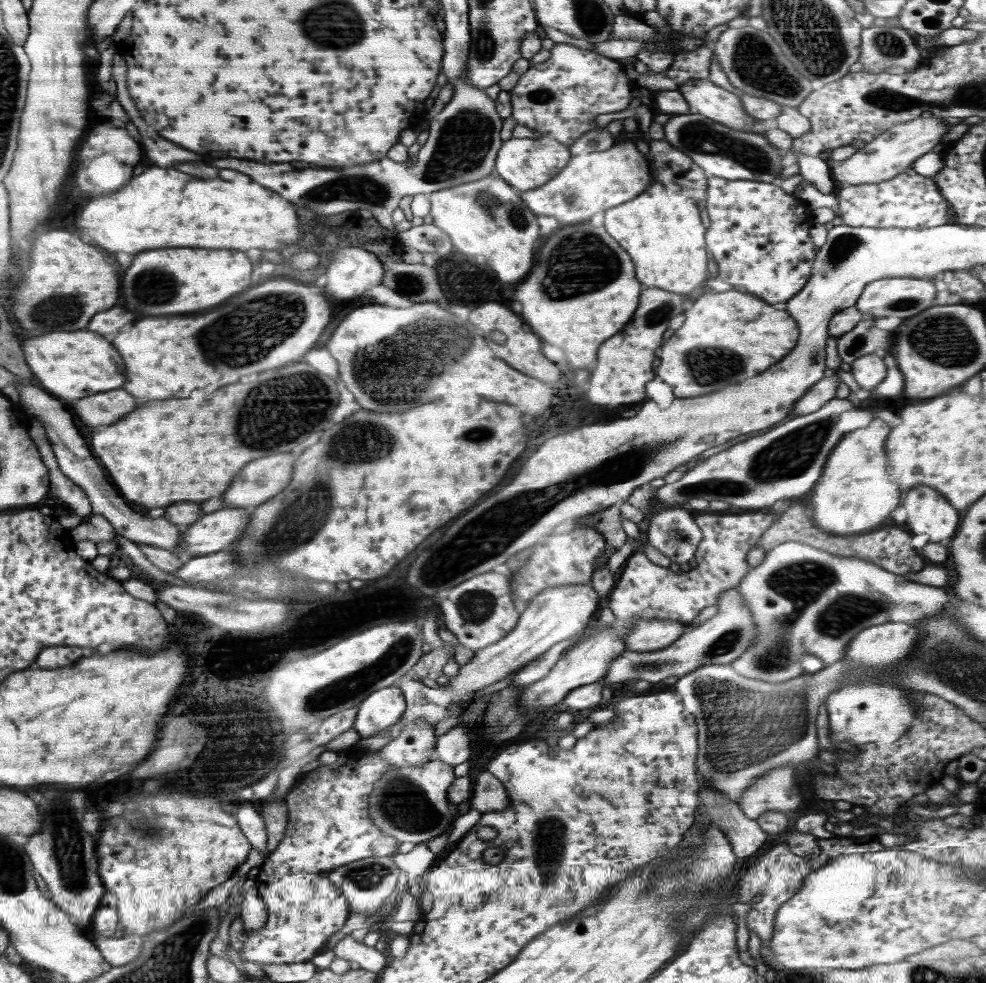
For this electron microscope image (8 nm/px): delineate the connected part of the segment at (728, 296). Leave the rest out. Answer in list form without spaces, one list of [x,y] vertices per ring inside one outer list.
[[[736,288],[728,292],[712,296],[698,298],[692,308],[684,310],[686,319],[682,328],[672,334],[670,340],[664,342],[657,351],[660,354],[660,366],[657,375],[666,384],[672,387],[676,398],[692,398],[702,396],[710,392],[718,392],[726,386],[744,382],[764,370],[768,370],[772,364],[782,360],[794,346],[799,337],[799,328],[788,311],[776,310],[760,297],[752,293],[738,291]]]

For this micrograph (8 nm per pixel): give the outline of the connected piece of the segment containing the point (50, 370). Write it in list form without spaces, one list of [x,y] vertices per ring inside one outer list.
[[[90,330],[54,332],[24,342],[24,354],[28,354],[28,366],[38,376],[42,386],[66,400],[86,398],[96,392],[120,388],[124,384],[124,362],[118,350],[100,334]]]

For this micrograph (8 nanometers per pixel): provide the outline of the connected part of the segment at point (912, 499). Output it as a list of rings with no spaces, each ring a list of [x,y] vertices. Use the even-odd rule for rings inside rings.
[[[914,486],[904,498],[908,519],[905,527],[911,534],[928,534],[930,541],[951,538],[958,528],[960,514],[942,494],[928,486]]]

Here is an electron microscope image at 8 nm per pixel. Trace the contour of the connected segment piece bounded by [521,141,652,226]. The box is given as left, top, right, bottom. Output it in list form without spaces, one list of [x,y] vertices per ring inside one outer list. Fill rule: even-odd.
[[[632,141],[612,145],[604,152],[592,152],[570,158],[568,164],[548,182],[521,194],[521,201],[536,216],[554,216],[562,226],[584,222],[600,210],[624,204],[650,186],[650,168],[646,158]]]

